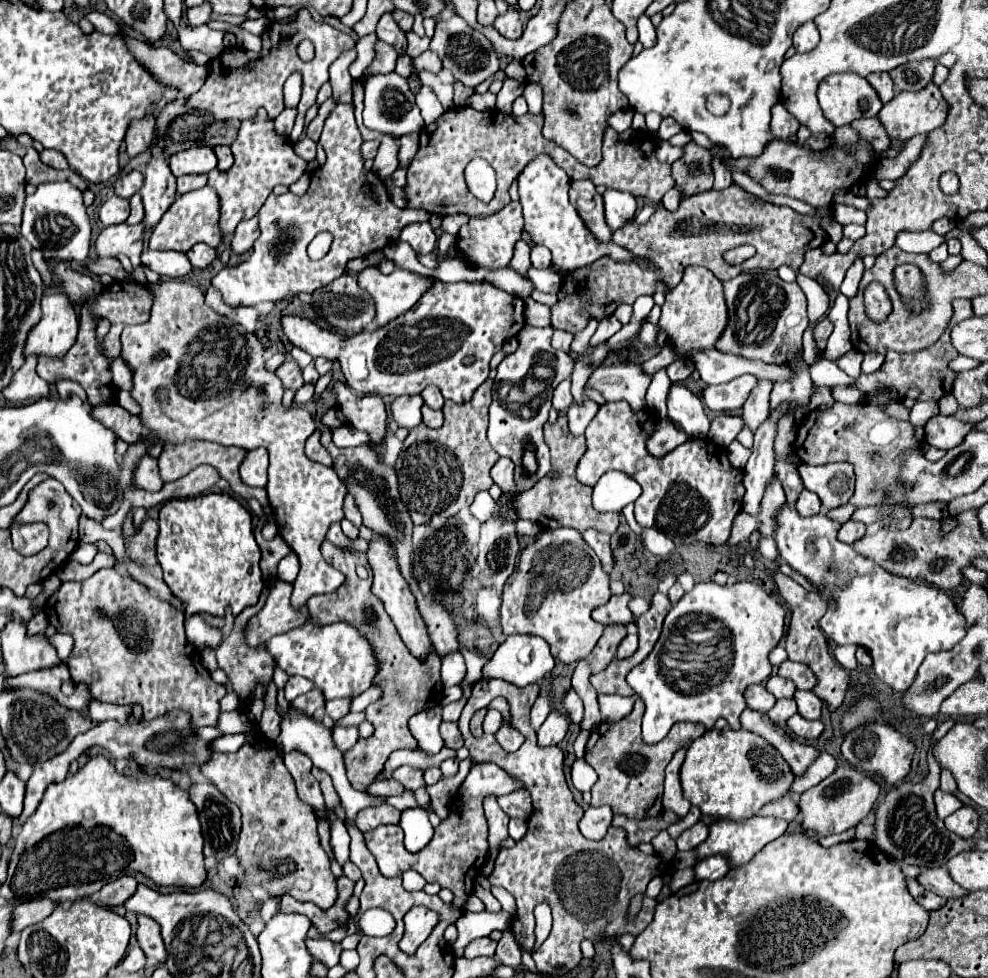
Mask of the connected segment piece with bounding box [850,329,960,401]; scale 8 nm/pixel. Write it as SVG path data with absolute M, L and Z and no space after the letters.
M950 329L938 339L938 343L934 343L928 349L916 351L916 353L886 353L886 361L884 365L870 375L860 375L858 379L854 379L854 383L850 387L856 387L858 391L862 391L866 397L878 395L882 391L890 391L896 393L896 399L914 399L914 401L938 401L946 395L952 393L952 385L956 379L956 371L950 371L950 361L956 359L960 353L954 351L952 339L950 339Z

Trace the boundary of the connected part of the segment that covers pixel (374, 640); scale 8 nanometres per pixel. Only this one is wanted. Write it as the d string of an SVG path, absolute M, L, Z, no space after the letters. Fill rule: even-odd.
M330 541L322 543L322 557L328 557L328 563L336 567L340 573L344 573L346 581L334 591L332 595L316 595L312 597L306 607L310 613L312 625L330 625L344 621L348 625L356 625L360 635L370 641L374 655L378 657L378 673L372 681L372 685L378 685L382 689L382 695L378 701L366 707L366 721L374 725L374 733L368 739L358 739L358 743L344 755L346 771L350 783L354 783L354 789L364 791L366 785L370 785L378 771L382 771L386 759L392 751L398 749L418 749L418 741L408 729L410 715L416 715L418 711L428 709L432 691L436 689L436 681L440 679L440 657L432 651L426 655L426 659L416 659L410 655L410 649L406 643L402 643L398 629L394 627L390 615L386 615L386 609L382 607L382 601L370 591L370 579L360 579L354 571L354 567L364 565L368 569L366 553L346 553L338 551Z

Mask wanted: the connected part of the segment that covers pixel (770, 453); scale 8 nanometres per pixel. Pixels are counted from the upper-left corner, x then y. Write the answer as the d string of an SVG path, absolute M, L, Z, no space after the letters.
M780 407L778 413L770 415L766 419L766 423L762 423L762 427L758 427L758 431L754 433L754 447L752 447L752 455L746 463L746 467L742 469L744 473L744 499L742 499L742 509L750 515L758 515L760 513L760 503L762 497L768 489L768 485L772 483L772 467L774 467L774 433L776 433L776 417L784 411L784 407Z

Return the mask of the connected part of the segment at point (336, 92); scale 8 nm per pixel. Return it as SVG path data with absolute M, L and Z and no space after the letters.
M350 49L330 65L330 85L336 103L352 103L352 77L348 73L348 67L354 59L356 59L356 51Z

